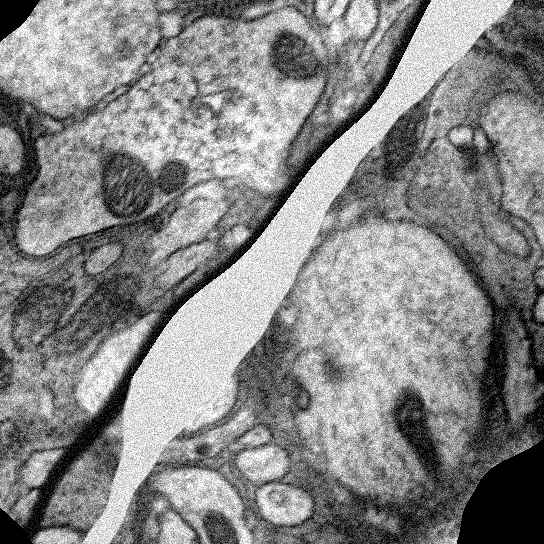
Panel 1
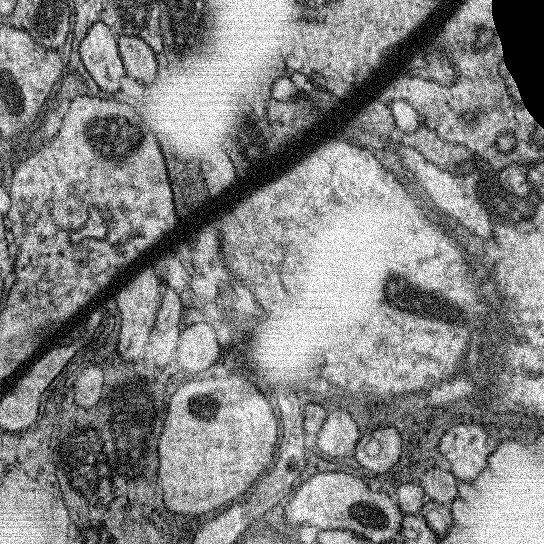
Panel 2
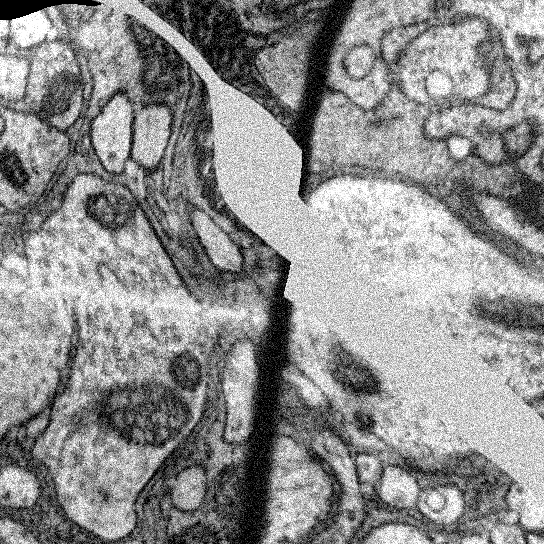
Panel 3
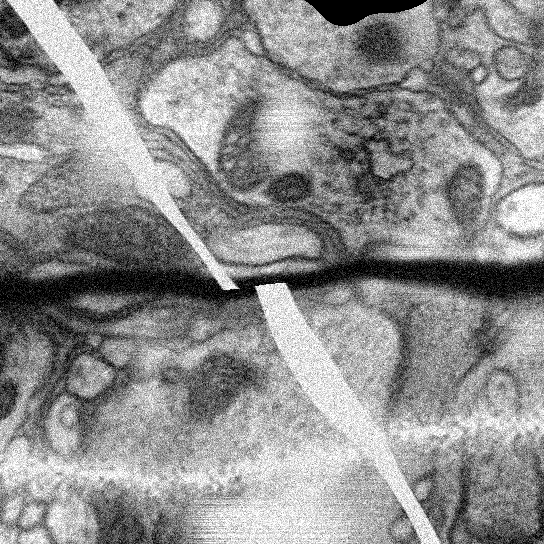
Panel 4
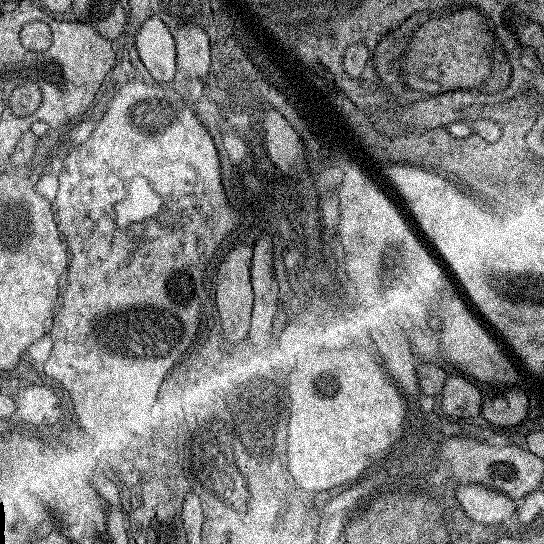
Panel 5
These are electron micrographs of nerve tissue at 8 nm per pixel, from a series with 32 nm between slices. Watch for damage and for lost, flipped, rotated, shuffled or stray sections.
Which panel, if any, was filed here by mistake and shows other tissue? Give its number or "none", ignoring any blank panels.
none

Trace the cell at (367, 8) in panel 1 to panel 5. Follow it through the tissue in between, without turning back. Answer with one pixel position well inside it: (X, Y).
(193, 45)

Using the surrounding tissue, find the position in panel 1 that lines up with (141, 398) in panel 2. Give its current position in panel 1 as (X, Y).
(126, 295)

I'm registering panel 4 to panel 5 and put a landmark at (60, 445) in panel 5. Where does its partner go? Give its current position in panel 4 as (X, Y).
(162, 33)

